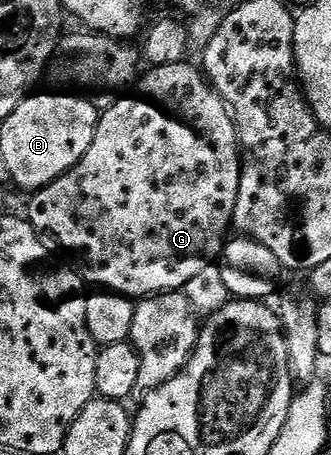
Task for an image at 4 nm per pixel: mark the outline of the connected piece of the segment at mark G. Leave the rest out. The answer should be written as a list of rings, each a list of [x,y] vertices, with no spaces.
[[[189,62],[159,68],[151,67],[150,73],[147,76],[145,73],[137,81],[138,92],[131,91],[123,95],[99,115],[96,134],[92,138],[92,146],[88,146],[88,154],[84,154],[84,158],[80,158],[80,162],[72,166],[72,170],[53,180],[47,188],[33,193],[25,201],[25,219],[30,221],[42,243],[55,253],[63,252],[71,260],[67,261],[73,265],[83,281],[87,285],[95,284],[95,289],[117,292],[119,296],[131,298],[158,296],[161,292],[177,292],[185,289],[186,284],[192,282],[192,278],[196,278],[200,270],[204,270],[204,266],[215,263],[228,243],[234,223],[236,194],[240,194],[242,146],[238,142],[234,117],[230,115],[230,109],[223,102],[222,95],[211,86],[209,80],[195,65],[194,68]]]

